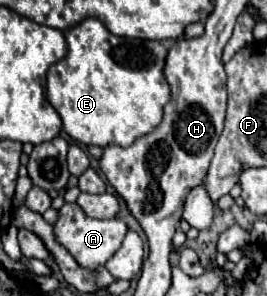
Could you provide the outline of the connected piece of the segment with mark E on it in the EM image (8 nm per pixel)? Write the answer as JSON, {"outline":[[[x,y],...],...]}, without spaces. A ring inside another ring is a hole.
{"outline":[[[85,19],[79,25],[67,29],[65,39],[69,47],[67,57],[49,67],[45,93],[49,103],[63,119],[63,129],[67,135],[85,145],[107,147],[113,143],[119,147],[129,147],[137,137],[151,133],[161,123],[163,107],[171,101],[171,89],[163,75],[167,57],[167,47],[163,43],[117,37],[109,33],[99,19]]]}

